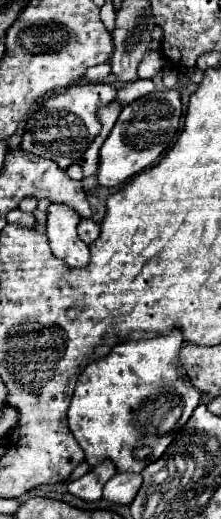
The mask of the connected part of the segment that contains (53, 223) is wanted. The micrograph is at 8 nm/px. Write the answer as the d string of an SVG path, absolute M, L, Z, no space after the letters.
M49 206L47 208L47 238L49 238L49 246L55 258L63 260L69 268L79 270L79 268L87 268L91 262L91 250L85 242L79 240L77 236L77 222L79 222L79 214L75 210L63 210L61 206Z

